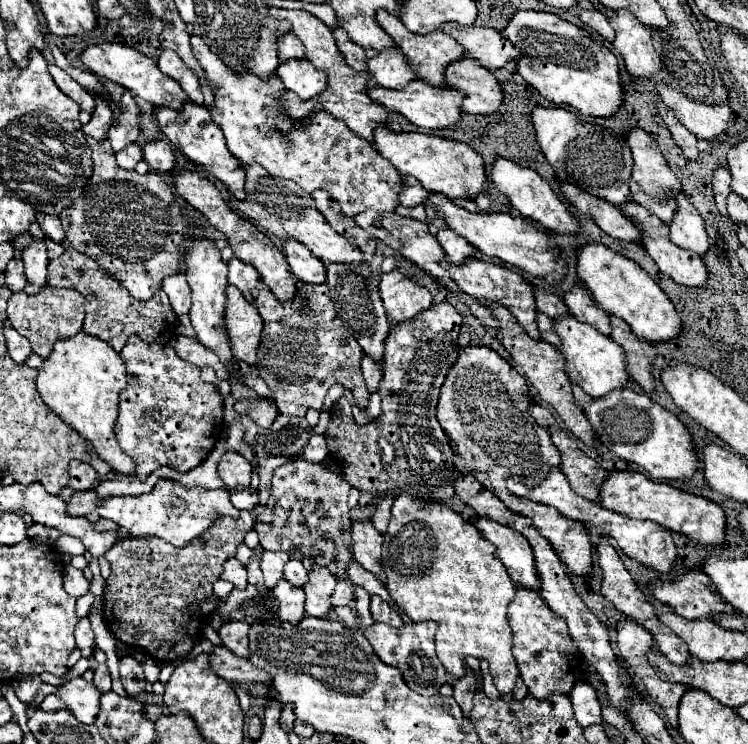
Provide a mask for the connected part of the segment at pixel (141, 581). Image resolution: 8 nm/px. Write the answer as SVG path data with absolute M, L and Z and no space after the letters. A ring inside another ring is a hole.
M250 513L248 521L244 517L220 517L208 533L190 541L184 549L176 549L158 537L118 541L106 553L112 573L104 589L104 621L112 635L128 647L144 649L146 655L160 663L186 657L202 639L198 637L206 625L206 621L200 621L204 619L202 603L210 599L220 603L212 593L212 585L220 579L224 561L236 555L238 543L244 541L252 525Z

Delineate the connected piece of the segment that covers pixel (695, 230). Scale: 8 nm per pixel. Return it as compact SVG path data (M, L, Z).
M680 193L678 197L678 211L674 221L670 223L670 239L680 249L690 249L698 255L704 255L708 251L708 233L704 219L684 193Z

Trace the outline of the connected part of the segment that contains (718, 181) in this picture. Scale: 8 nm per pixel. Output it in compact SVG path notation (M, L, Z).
M716 165L712 175L712 189L714 189L714 197L716 197L716 205L720 213L726 215L726 197L732 193L732 189L730 189L728 169L724 165Z

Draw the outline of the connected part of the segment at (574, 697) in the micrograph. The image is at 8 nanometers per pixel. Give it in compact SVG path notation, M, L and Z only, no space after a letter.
M580 679L570 693L570 701L572 701L572 709L574 709L574 717L578 721L580 727L588 727L588 725L596 725L602 723L602 715L600 715L600 701L596 695L596 689Z

